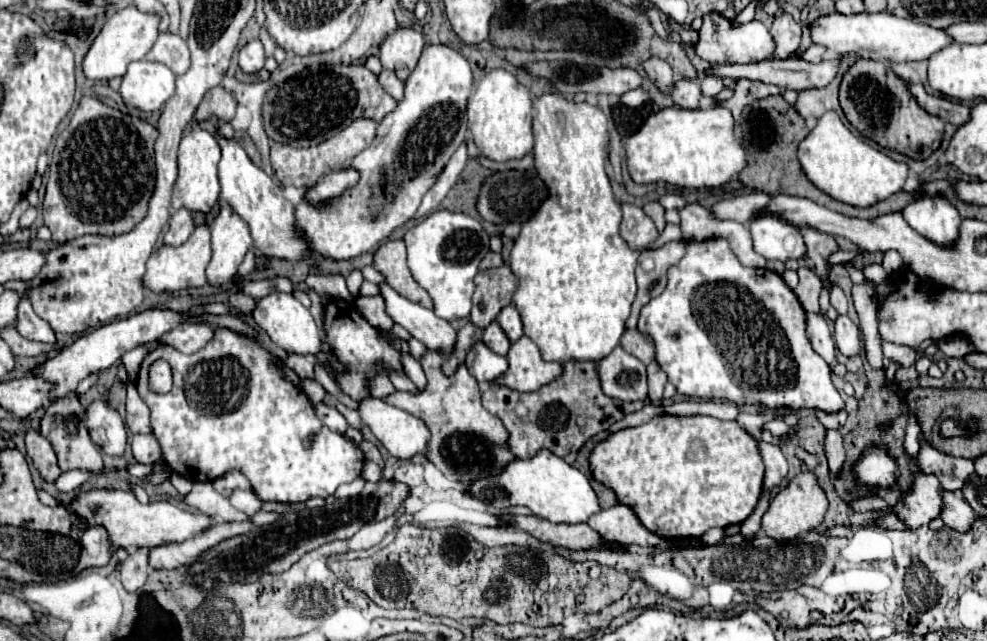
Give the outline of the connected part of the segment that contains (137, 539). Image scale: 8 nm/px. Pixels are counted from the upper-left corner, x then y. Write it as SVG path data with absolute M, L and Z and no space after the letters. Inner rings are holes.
M91 490L91 492L81 494L69 506L89 524L105 526L109 532L111 544L121 546L125 550L135 550L141 546L155 548L155 546L163 546L163 544L183 542L183 540L189 540L191 536L197 536L199 532L205 532L207 528L217 524L215 516L181 510L167 500L141 504L131 490Z

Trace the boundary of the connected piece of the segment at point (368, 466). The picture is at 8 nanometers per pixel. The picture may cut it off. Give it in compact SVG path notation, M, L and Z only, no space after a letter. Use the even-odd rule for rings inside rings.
M367 460L367 462L365 462L365 468L363 468L363 478L369 480L369 482L381 480L381 470L379 470L379 466L377 466L375 462Z

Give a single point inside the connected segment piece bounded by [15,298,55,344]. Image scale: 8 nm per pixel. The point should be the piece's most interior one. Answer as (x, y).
(29, 325)

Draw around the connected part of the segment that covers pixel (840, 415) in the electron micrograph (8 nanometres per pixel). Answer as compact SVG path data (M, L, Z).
M817 412L817 418L819 418L819 422L821 422L825 428L833 428L833 430L837 430L837 428L841 428L841 426L845 424L847 414L845 414L845 412L837 412L837 414Z

